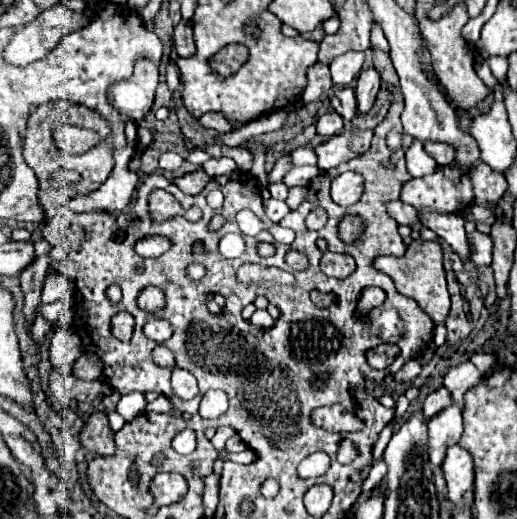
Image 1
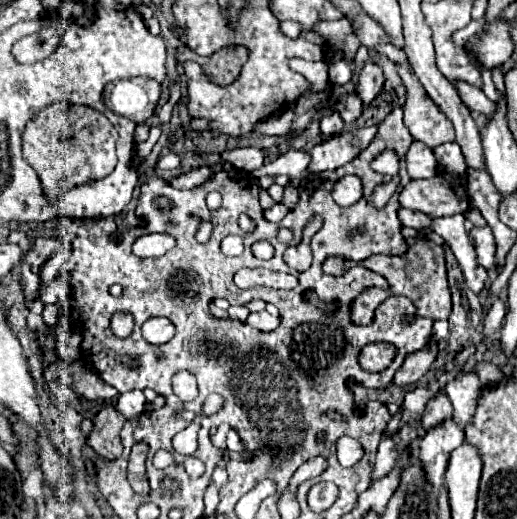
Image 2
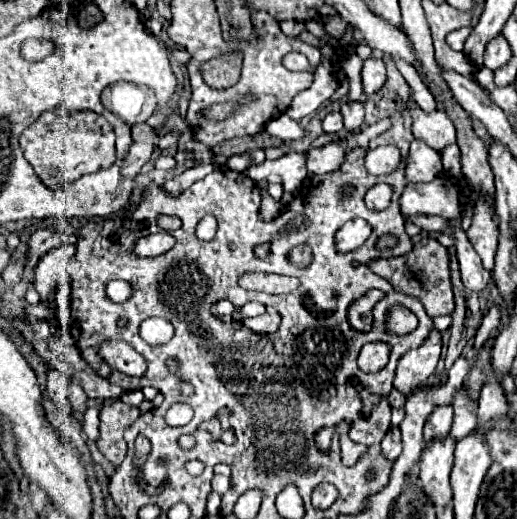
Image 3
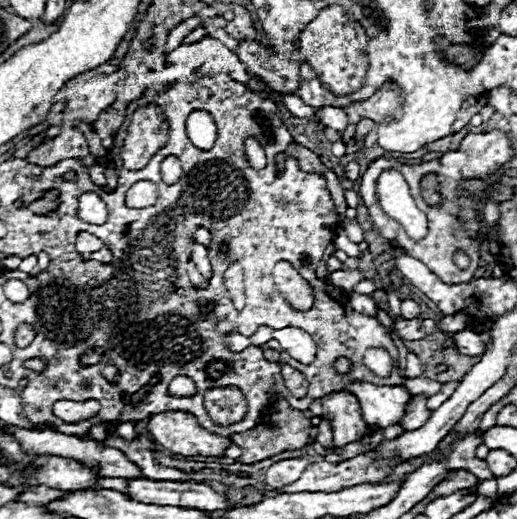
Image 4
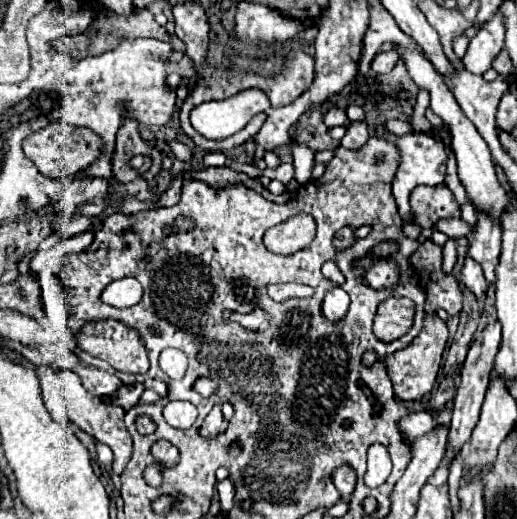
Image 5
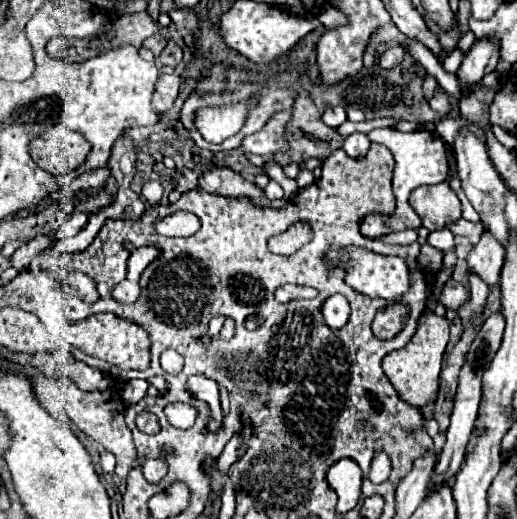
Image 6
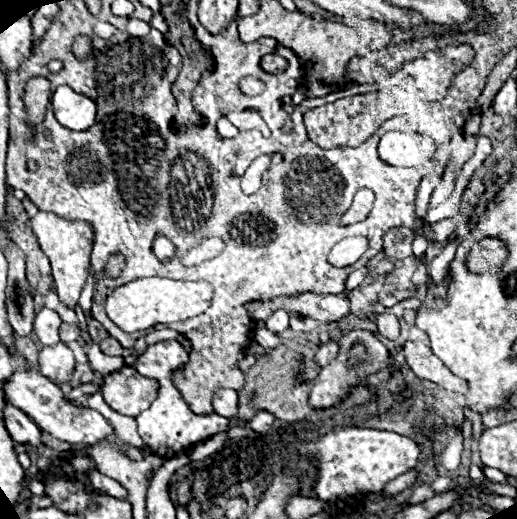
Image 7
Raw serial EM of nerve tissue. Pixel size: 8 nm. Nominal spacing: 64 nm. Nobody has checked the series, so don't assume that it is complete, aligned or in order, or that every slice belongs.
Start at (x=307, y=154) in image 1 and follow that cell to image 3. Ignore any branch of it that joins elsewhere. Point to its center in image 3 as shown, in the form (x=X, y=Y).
(x=292, y=168)

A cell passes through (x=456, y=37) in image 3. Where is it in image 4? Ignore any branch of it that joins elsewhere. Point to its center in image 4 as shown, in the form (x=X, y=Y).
(x=509, y=416)

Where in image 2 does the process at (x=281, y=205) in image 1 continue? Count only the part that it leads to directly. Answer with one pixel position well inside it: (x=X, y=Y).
(x=276, y=214)

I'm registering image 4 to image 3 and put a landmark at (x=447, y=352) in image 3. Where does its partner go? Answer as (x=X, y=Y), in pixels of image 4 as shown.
(x=201, y=461)

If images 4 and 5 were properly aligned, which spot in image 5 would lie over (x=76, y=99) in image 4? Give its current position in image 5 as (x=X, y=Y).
(x=68, y=411)

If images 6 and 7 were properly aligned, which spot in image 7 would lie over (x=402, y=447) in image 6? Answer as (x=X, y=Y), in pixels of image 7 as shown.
(x=42, y=166)

